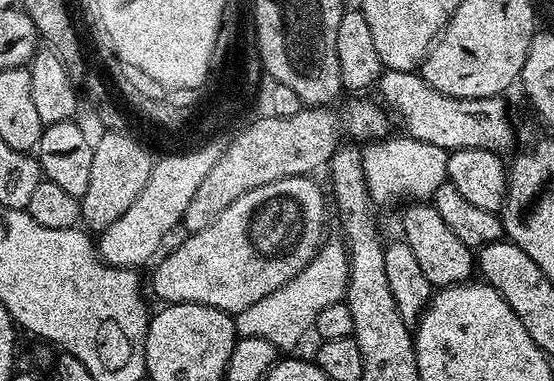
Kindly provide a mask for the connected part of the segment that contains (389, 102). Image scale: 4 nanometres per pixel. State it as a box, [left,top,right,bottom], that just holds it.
[378,70,516,153]

